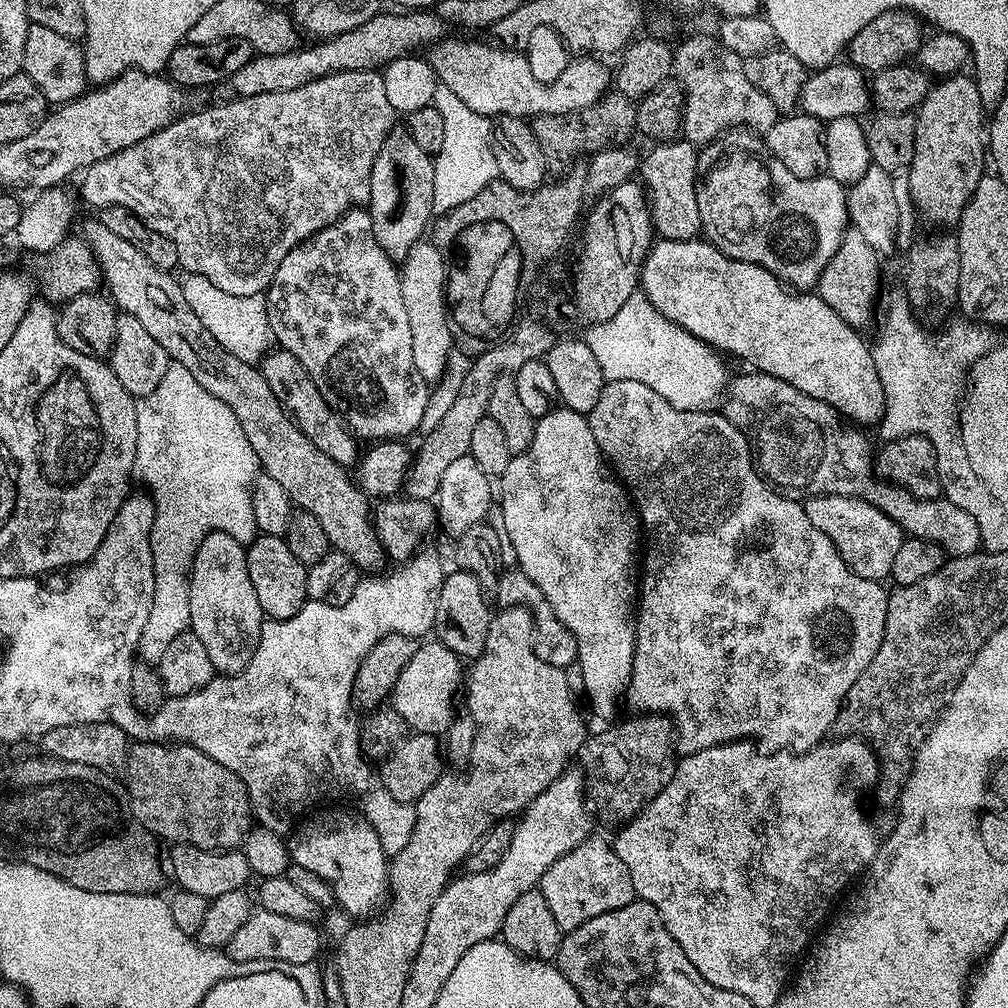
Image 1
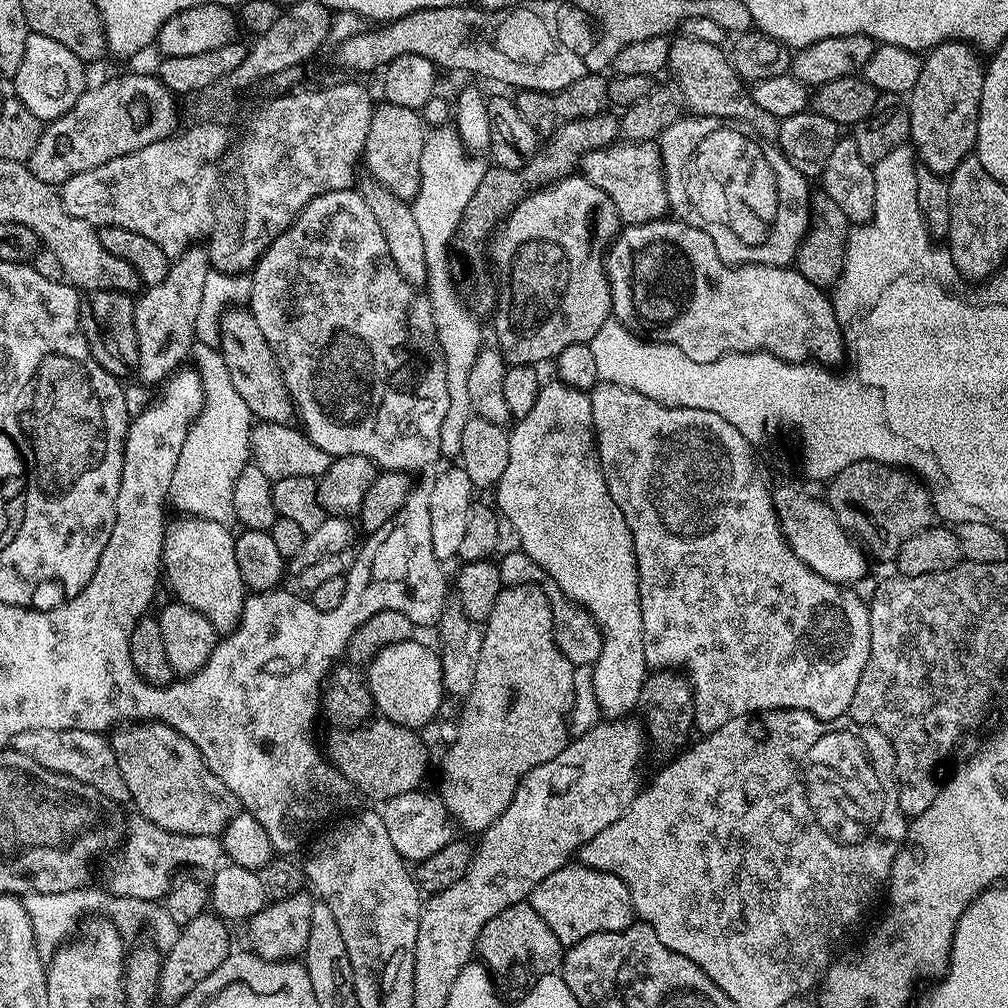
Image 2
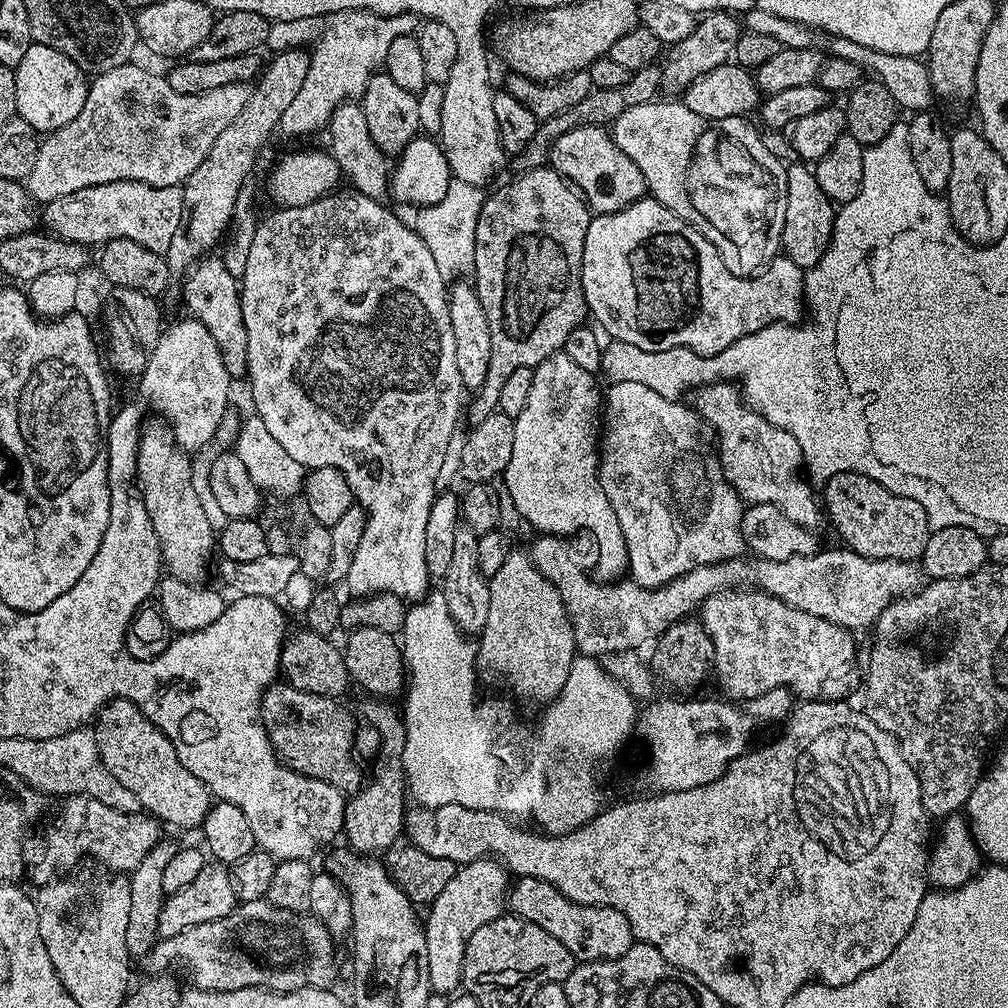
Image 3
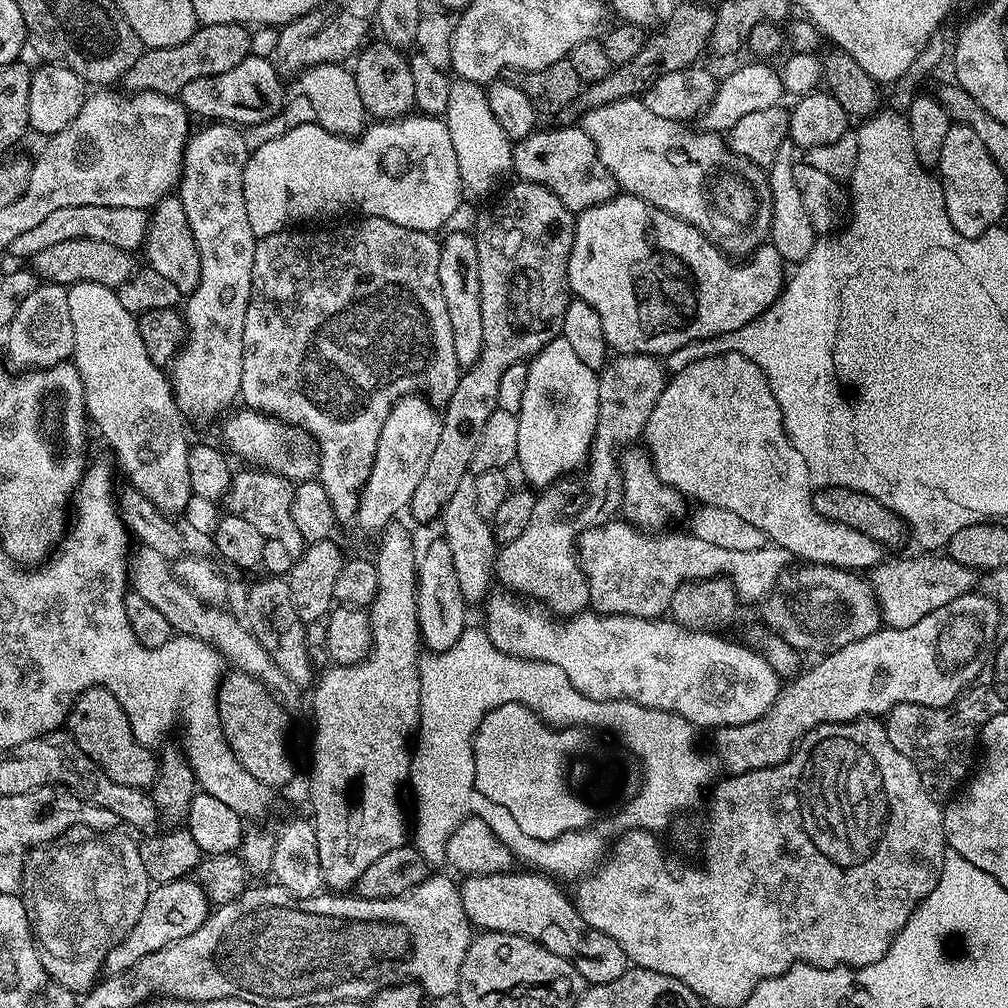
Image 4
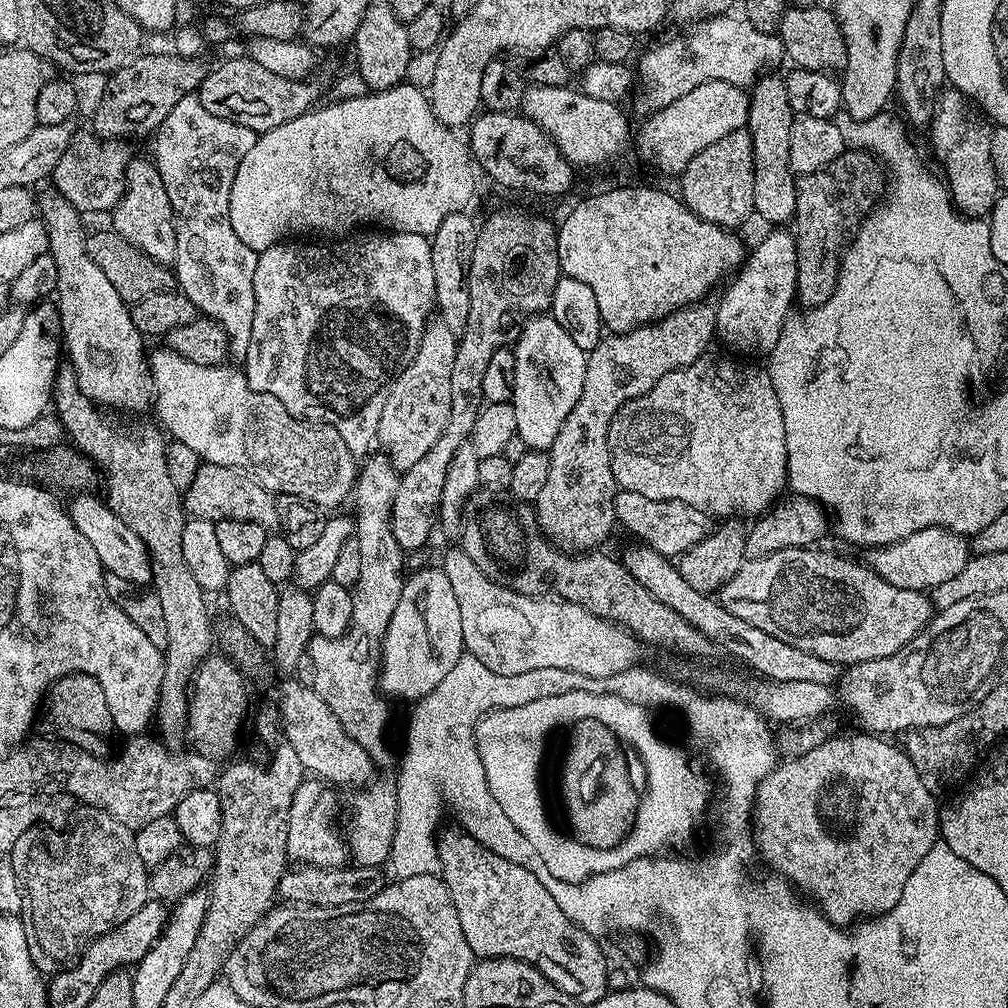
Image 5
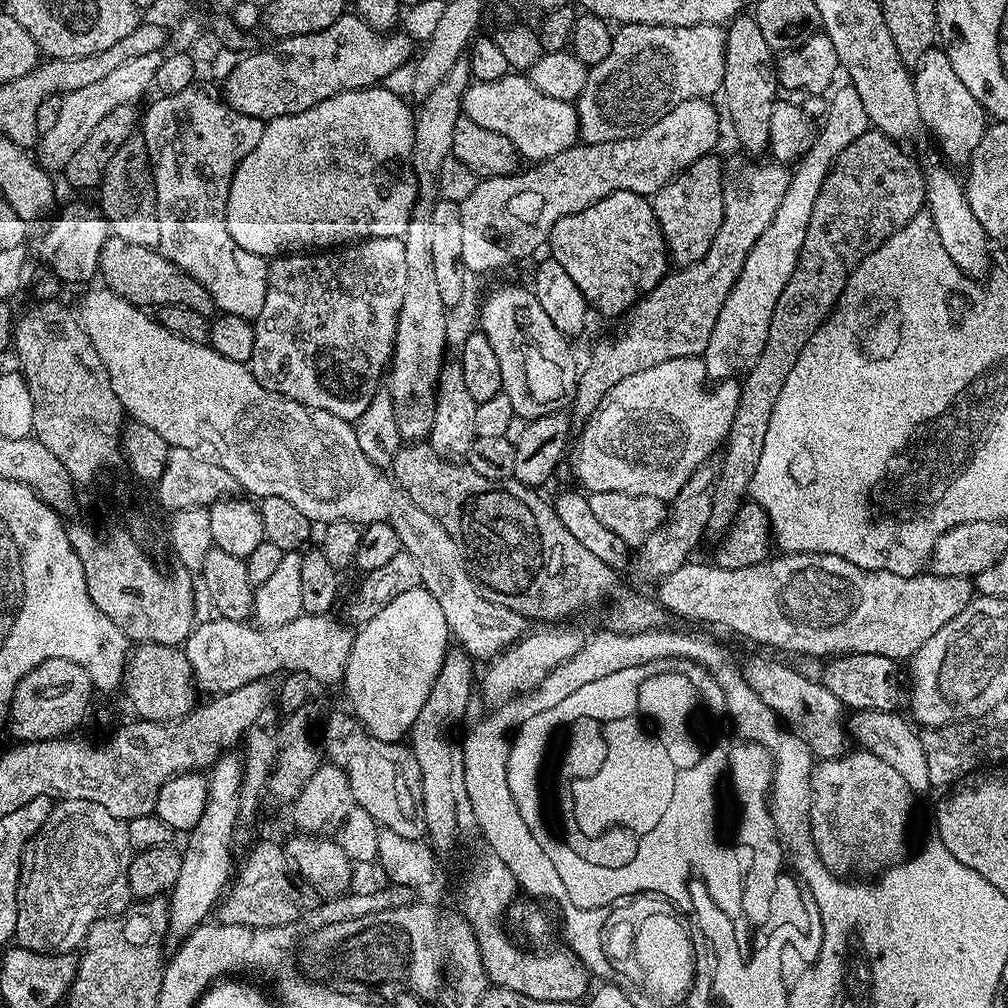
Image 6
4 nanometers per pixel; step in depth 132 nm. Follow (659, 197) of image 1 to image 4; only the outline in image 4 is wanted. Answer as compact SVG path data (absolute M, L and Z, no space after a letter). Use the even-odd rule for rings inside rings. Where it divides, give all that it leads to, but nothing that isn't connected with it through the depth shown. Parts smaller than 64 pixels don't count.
M580 126L555 127L541 127L539 130L529 134L526 138L515 141L514 147L512 148L511 171L515 174L517 173L517 177L520 180L534 182L538 186L546 186L554 194L558 194L562 206L566 206L574 214L582 213L590 206L598 206L602 202L611 200L613 196L617 195L618 185L616 180L610 174L610 170L606 170L606 166L602 166L590 134L586 134L583 127Z

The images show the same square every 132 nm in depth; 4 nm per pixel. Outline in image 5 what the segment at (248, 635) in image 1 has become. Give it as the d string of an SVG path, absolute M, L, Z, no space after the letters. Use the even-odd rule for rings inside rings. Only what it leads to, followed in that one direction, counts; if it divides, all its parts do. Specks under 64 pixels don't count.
M47 190L41 196L38 196L38 219L43 224L46 234L48 235L48 251L51 252L54 258L54 266L58 266L58 282L56 283L56 290L54 293L54 303L56 309L60 312L60 330L62 333L63 343L66 345L66 356L70 359L70 366L76 375L78 386L82 390L82 394L86 394L86 398L90 398L96 404L103 406L105 409L113 410L112 408L121 408L124 412L140 412L144 407L149 407L150 404L150 364L146 359L146 352L144 356L144 344L146 344L145 337L140 335L140 332L134 326L132 321L132 314L129 305L118 294L118 290L114 290L114 285L111 284L110 278L106 278L106 274L102 274L102 270L98 270L98 265L94 263L94 258L90 258L90 254L84 245L84 238L86 235L86 227L80 222L82 213L80 209L76 208L72 203L62 195L61 192L55 190Z

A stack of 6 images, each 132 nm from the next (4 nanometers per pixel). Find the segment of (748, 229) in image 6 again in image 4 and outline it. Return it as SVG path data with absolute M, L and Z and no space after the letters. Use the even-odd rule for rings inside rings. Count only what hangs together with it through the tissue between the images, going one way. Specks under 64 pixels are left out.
M635 354L613 355L599 369L600 413L586 463L582 470L562 476L543 489L542 494L537 495L526 530L495 554L494 576L504 583L501 585L507 591L543 606L560 618L574 616L589 607L590 590L576 555L576 539L621 511L624 483L620 477L620 456L616 447L627 436L639 437L643 433L650 410L654 410L664 389L664 372L665 365L657 357Z

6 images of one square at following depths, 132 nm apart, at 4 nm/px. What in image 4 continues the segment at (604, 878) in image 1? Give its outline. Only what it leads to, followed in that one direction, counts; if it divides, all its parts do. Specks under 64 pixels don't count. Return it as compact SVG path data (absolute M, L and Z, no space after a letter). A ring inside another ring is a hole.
M513 870L485 876L465 875L459 881L462 906L473 929L528 936L544 944L554 954L569 960L589 985L614 982L614 978L622 978L622 974L630 967L629 958L622 946L618 946L614 938L589 928L578 914L569 893L567 896L551 875L536 870L528 871L532 872Z

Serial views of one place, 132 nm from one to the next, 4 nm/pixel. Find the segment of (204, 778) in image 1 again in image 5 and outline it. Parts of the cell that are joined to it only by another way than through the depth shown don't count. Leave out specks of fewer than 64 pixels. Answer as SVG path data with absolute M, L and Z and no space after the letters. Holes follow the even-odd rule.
M75 672L55 680L48 689L46 712L48 708L48 724L52 727L51 735L75 748L86 750L95 756L107 757L108 743L114 737L110 706L106 706L106 698L102 694L102 686L98 678L90 674Z

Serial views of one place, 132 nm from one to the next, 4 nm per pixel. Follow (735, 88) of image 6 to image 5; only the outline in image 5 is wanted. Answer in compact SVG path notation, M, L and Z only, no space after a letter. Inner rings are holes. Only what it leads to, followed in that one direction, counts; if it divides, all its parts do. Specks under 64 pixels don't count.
M764 74L751 85L748 92L748 123L746 130L752 139L754 162L754 212L768 226L784 226L796 214L796 181L790 167L790 130L794 113L790 98L786 98L786 86L776 74Z

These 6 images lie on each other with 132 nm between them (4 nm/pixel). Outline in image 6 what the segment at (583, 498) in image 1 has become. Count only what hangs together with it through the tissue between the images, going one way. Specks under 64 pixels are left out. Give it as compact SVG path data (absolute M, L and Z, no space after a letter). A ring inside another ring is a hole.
M508 284L497 292L492 292L484 300L480 308L479 331L494 346L494 354L498 354L498 366L502 366L502 391L506 398L510 398L513 416L521 416L526 421L537 420L539 416L545 416L551 412L561 411L559 400L564 400L576 391L578 379L578 364L576 368L576 356L572 353L569 337L564 336L550 322L546 310L538 302L535 291L531 287L515 288Z

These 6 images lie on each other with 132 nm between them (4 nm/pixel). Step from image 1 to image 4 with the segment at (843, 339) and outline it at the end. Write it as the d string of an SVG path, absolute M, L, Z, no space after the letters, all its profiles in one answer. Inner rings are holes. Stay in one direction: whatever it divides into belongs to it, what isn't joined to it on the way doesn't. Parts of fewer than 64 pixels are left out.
M617 194L611 200L602 202L598 206L590 206L586 211L579 213L575 217L575 221L574 246L570 250L570 262L568 263L568 286L571 295L575 299L586 302L594 310L598 310L598 318L602 318L602 330L608 339L608 347L620 354L667 358L682 346L692 344L695 340L709 340L715 336L730 334L742 326L751 324L763 312L767 312L786 283L786 262L778 254L778 250L774 250L772 243L761 244L750 258L741 259L739 262L730 262L729 257L725 256L715 244L709 242L694 226L690 226L682 218L678 218L637 196Z

